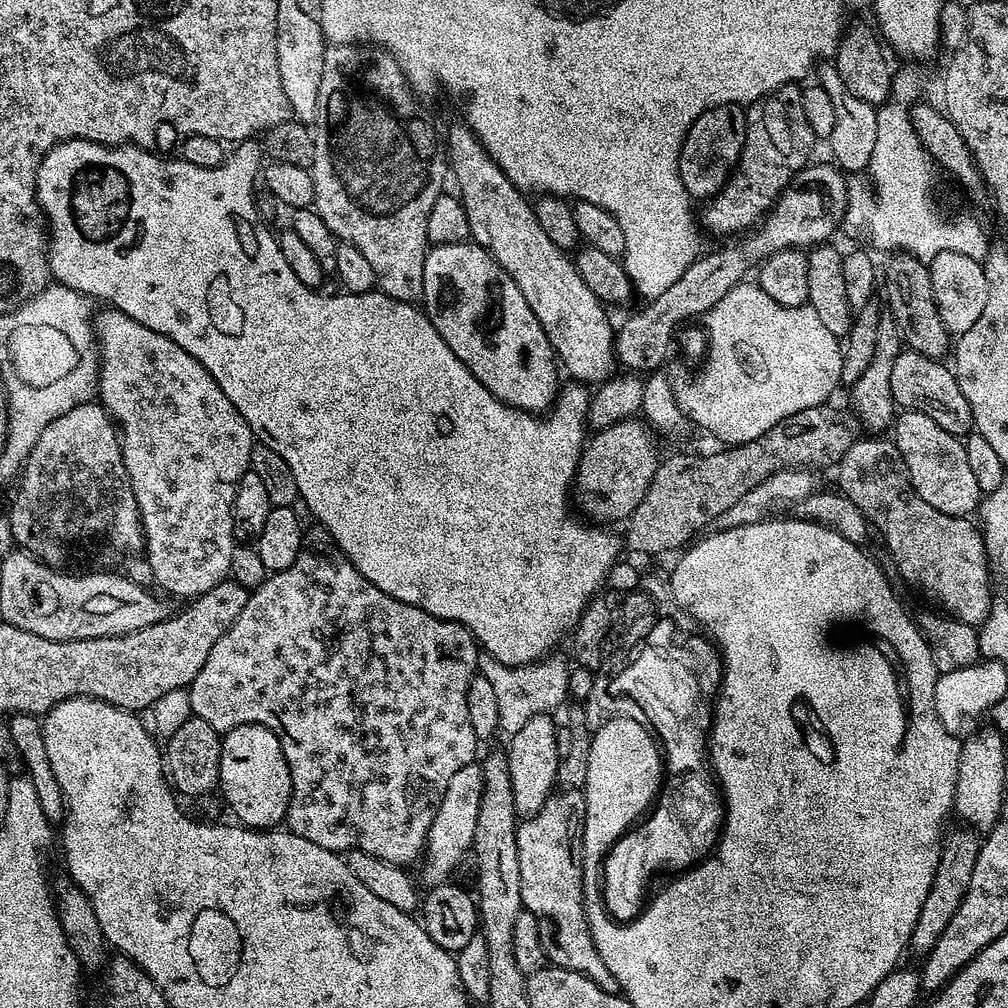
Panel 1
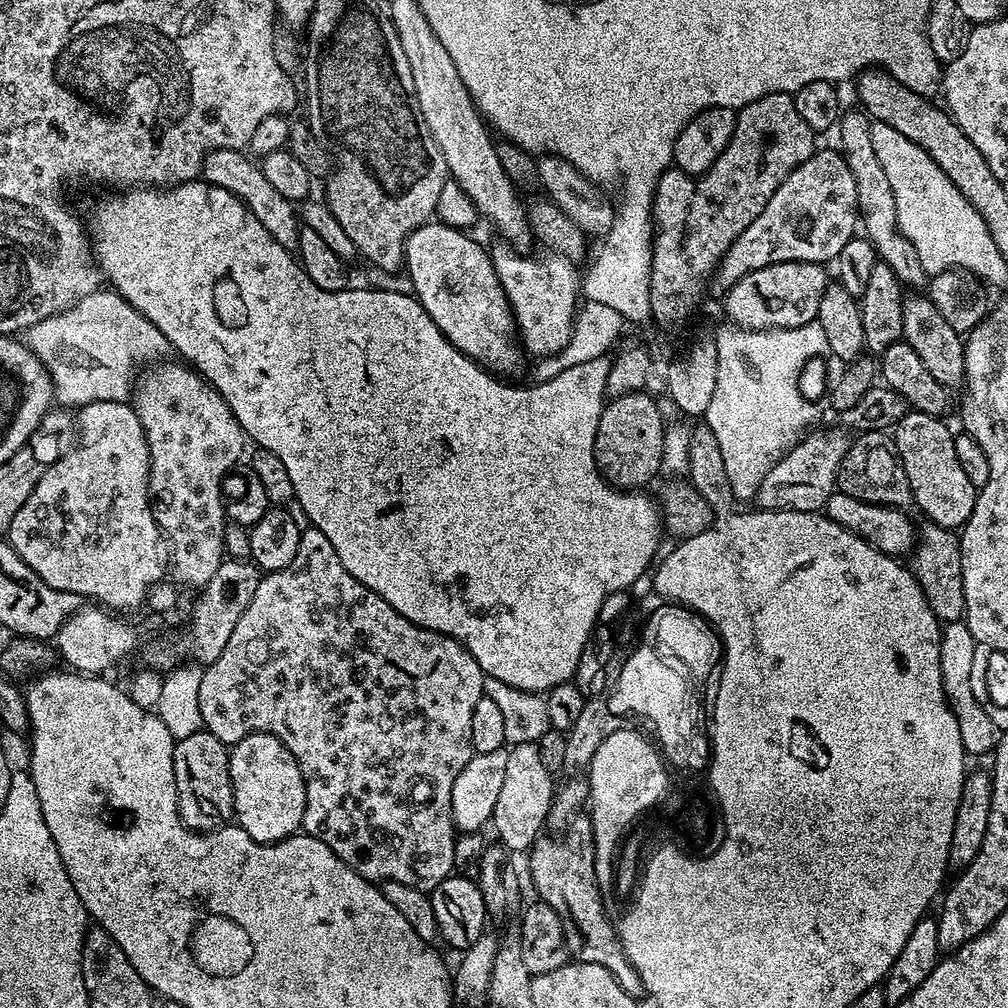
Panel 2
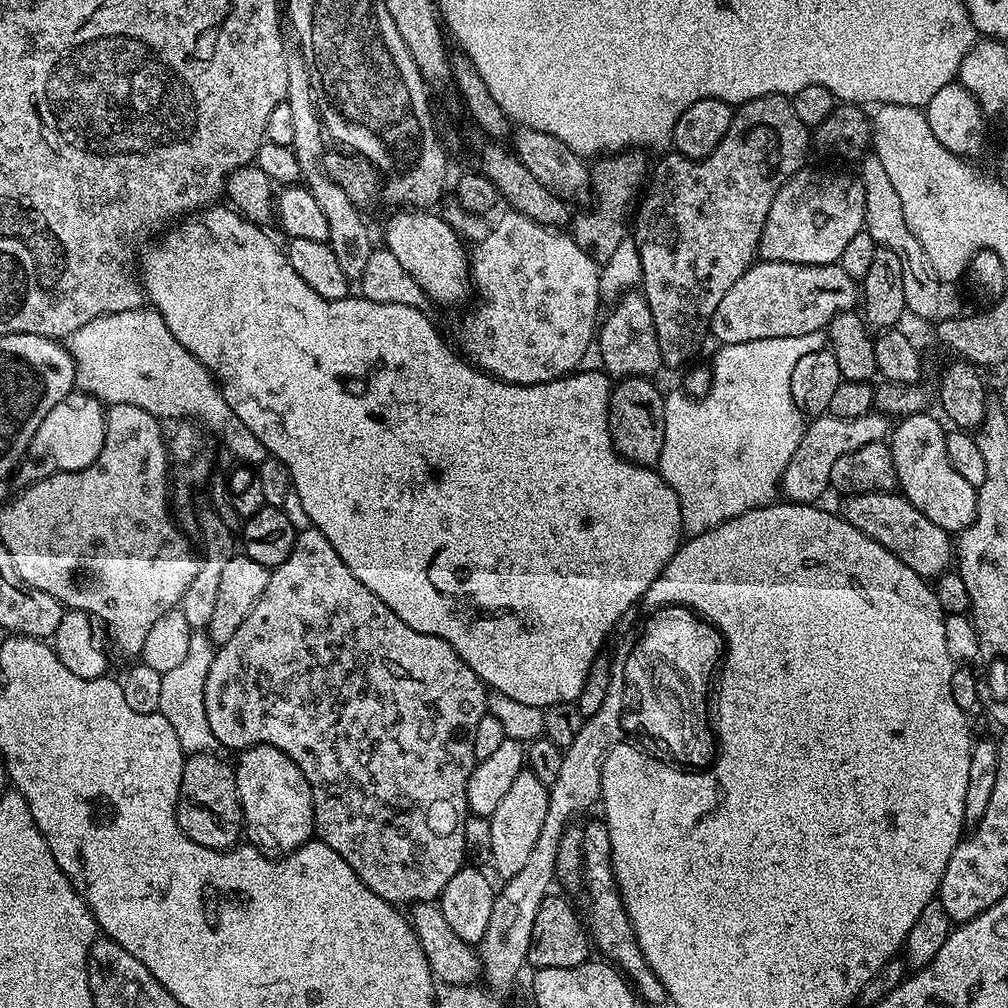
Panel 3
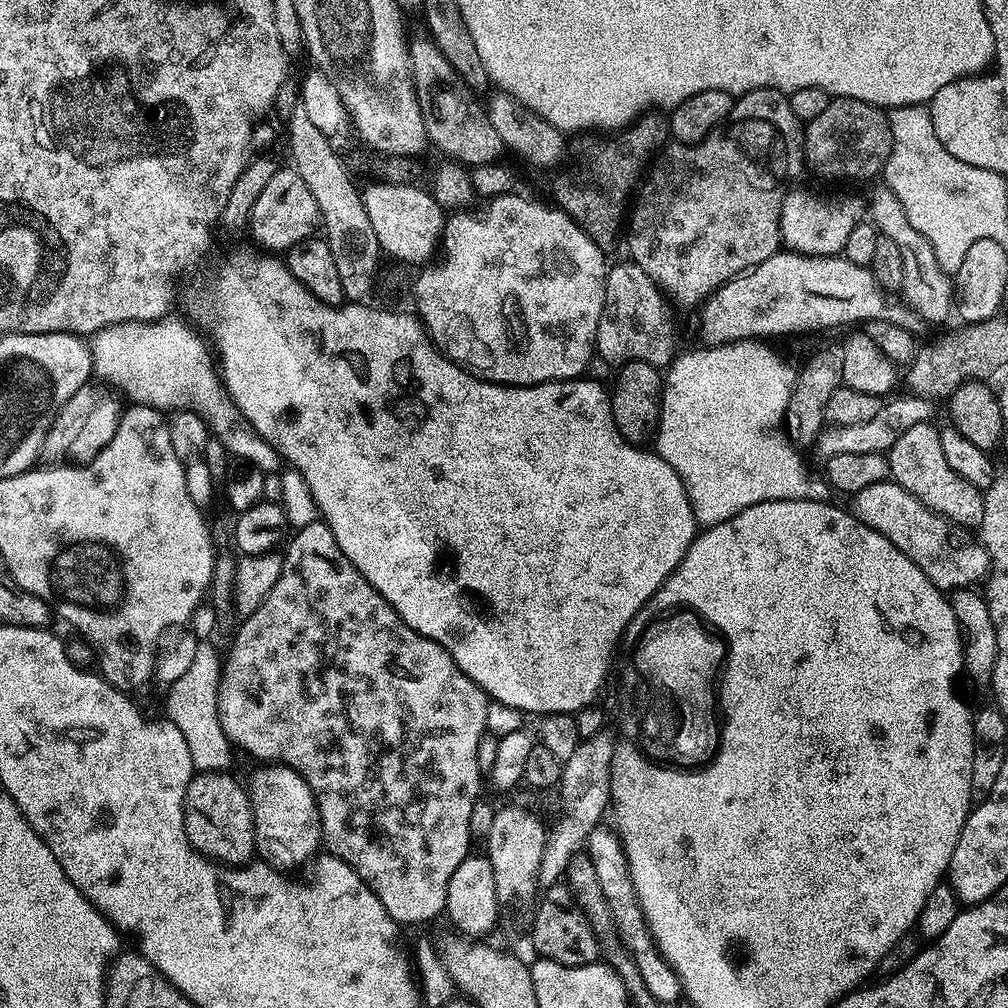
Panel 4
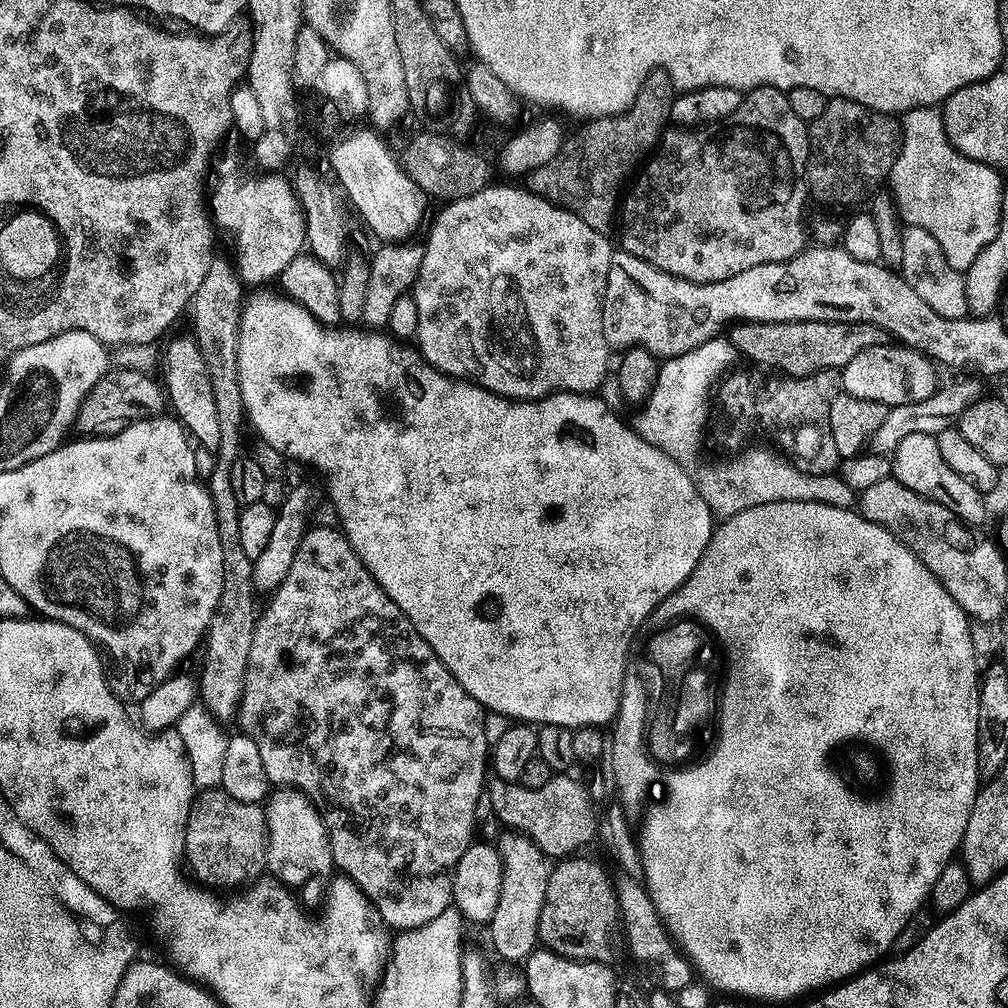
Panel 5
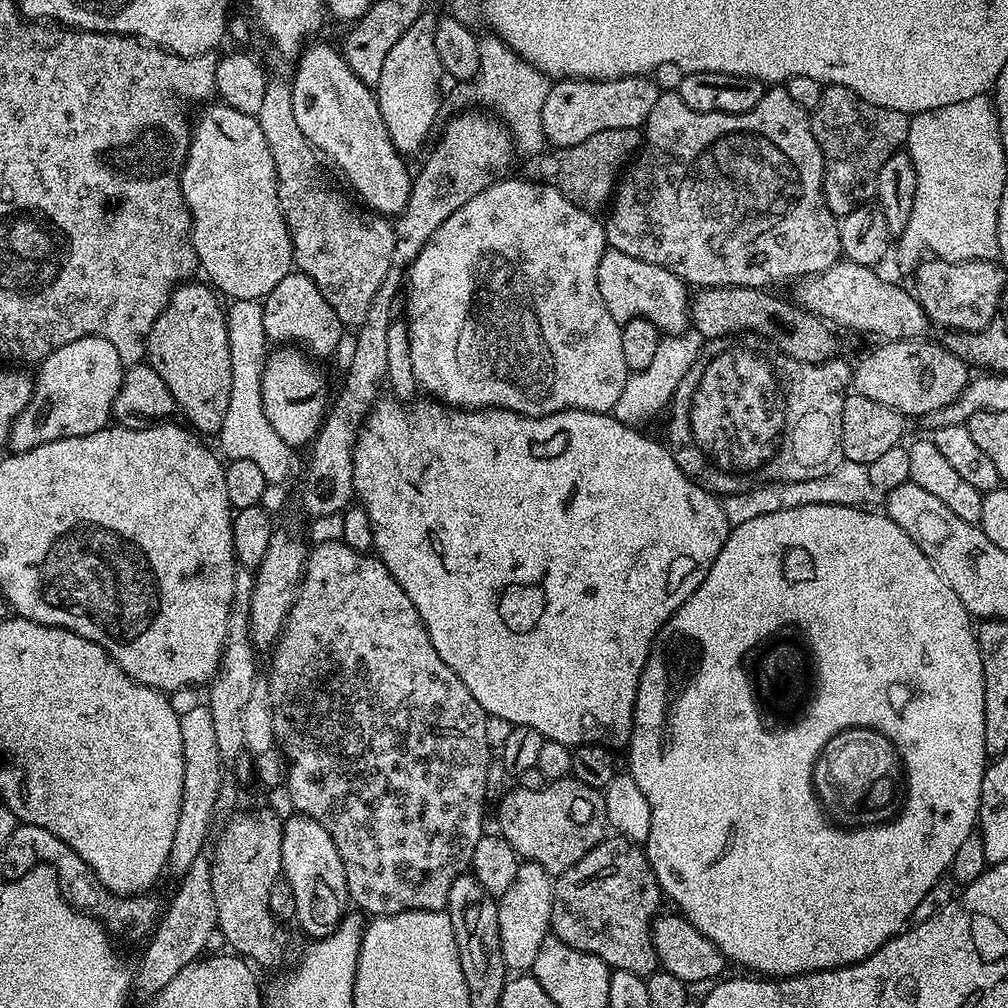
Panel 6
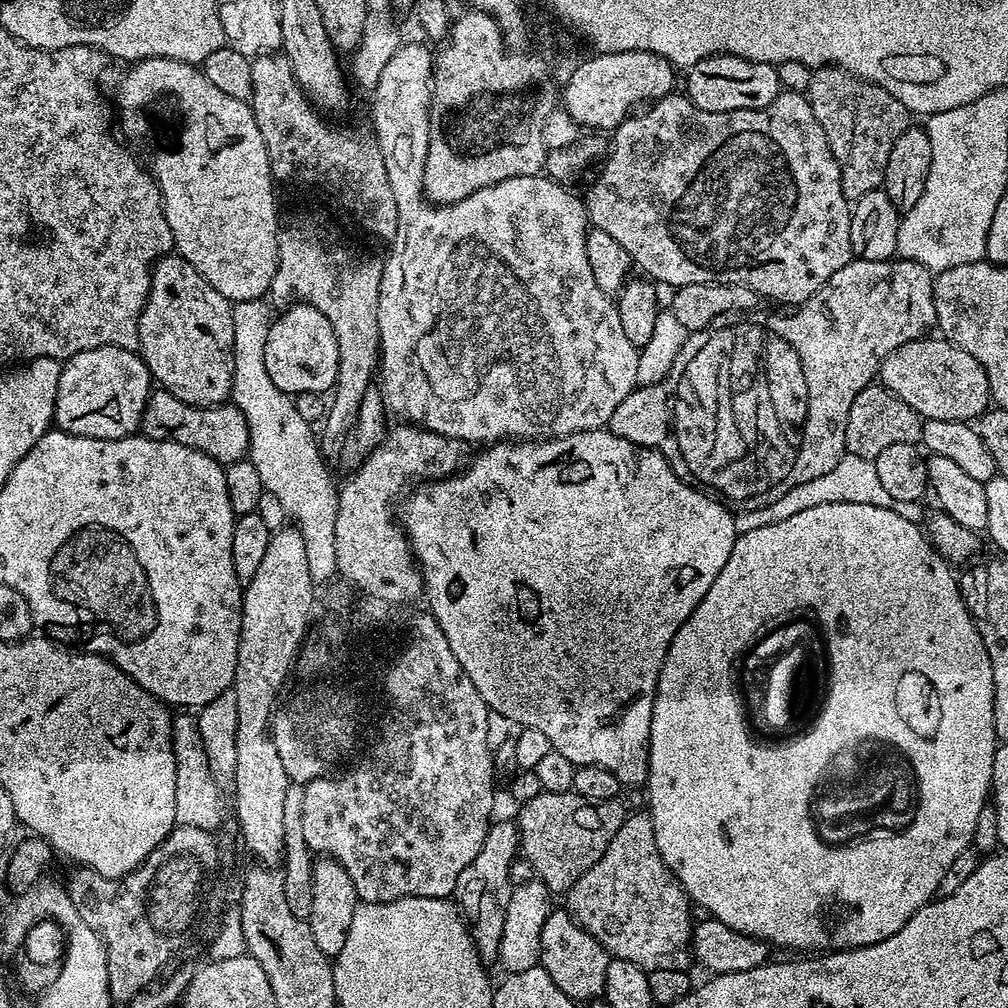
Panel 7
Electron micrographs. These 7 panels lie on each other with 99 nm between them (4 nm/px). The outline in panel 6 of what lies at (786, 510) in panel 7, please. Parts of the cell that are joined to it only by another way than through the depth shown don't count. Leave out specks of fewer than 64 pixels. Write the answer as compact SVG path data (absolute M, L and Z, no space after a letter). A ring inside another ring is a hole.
M842 461L839 468L830 470L822 478L790 482L789 484L765 484L739 494L728 494L723 497L724 513L729 525L735 526L742 522L750 522L750 518L762 518L762 514L774 514L774 510L790 510L798 506L818 506L819 504L837 504L838 506L867 505L867 500L874 496L867 464Z

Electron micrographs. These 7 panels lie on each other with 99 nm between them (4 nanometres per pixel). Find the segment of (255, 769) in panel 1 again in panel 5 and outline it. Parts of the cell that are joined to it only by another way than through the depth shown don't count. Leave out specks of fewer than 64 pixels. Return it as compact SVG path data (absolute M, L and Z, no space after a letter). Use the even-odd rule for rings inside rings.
M276 790L266 804L268 813L267 871L289 889L297 890L305 909L319 909L325 903L330 881L334 876L328 831L312 799L295 790Z

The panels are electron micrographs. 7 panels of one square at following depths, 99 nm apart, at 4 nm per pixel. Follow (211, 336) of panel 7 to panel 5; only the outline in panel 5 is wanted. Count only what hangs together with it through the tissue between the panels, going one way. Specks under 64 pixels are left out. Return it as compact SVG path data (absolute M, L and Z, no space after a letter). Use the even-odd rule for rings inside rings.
M191 335L176 336L165 346L162 384L175 419L183 424L189 437L201 449L216 449L221 434L218 427L217 403L214 402L214 388L211 385L210 374L207 373L206 362L203 361L202 350Z

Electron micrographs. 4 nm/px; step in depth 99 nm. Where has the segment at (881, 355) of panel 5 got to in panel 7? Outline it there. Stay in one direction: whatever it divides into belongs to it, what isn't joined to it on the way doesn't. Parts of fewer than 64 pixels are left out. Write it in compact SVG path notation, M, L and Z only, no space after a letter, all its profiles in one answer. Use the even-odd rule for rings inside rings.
M932 339L911 340L893 350L880 363L879 383L902 398L924 420L975 421L988 411L992 399L986 370L974 354L966 354L966 350L946 339Z

